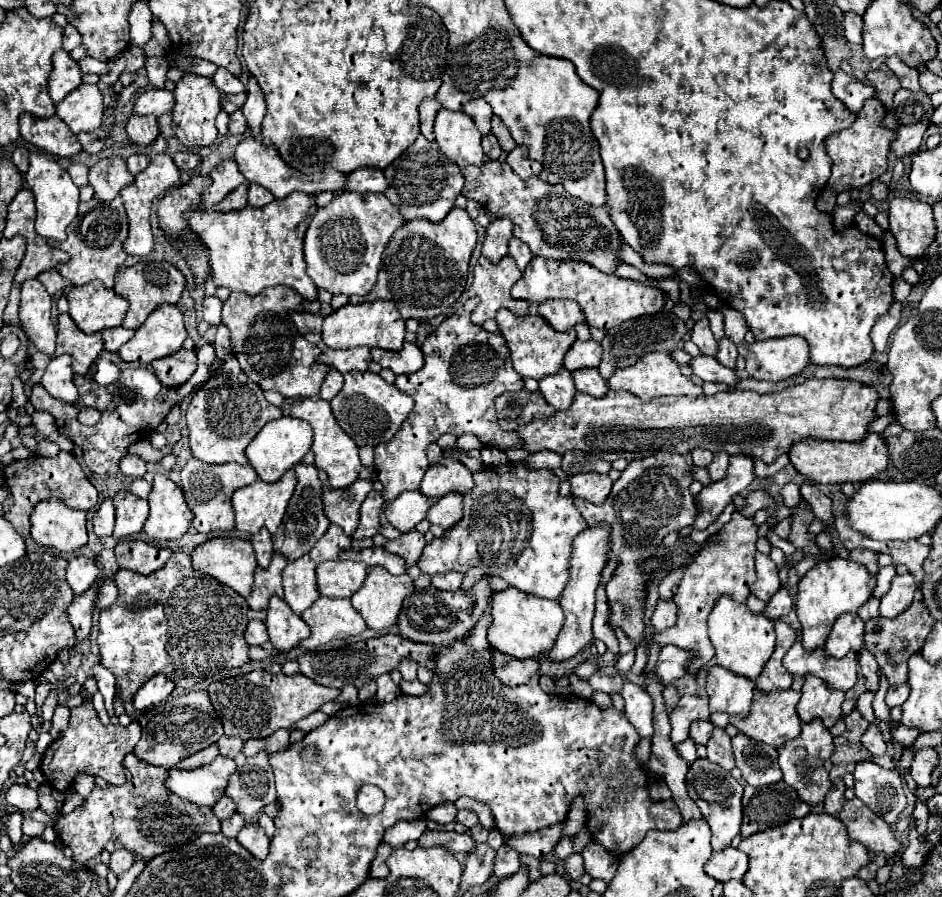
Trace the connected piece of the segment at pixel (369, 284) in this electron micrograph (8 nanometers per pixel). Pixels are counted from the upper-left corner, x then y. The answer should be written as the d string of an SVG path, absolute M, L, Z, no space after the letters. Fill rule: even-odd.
M338 193L330 205L318 207L304 237L308 275L316 287L332 295L366 295L376 285L382 253L392 233L404 225L404 217L380 193Z

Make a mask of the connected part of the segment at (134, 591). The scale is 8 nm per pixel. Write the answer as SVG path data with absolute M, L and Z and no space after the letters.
M176 551L162 569L148 577L120 569L114 581L118 587L118 597L100 613L96 641L100 647L100 663L114 673L116 687L122 691L124 701L132 699L136 689L140 689L140 685L144 685L156 673L168 675L176 683L176 687L192 689L194 685L204 683L204 679L220 673L222 669L242 667L250 661L248 643L244 639L244 629L248 623L248 605L244 597L240 597L234 589L222 585L214 577L196 571L190 563L188 553Z

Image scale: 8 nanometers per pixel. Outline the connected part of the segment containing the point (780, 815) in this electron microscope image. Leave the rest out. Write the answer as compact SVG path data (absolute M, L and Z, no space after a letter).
M784 781L754 789L746 785L744 789L744 823L742 823L742 837L754 835L774 825L782 825L794 817L804 817L810 813L810 805L800 801L798 793L784 785Z

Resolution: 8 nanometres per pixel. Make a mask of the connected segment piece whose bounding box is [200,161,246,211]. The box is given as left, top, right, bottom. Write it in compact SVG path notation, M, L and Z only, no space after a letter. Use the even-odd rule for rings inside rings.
M222 161L218 167L214 167L210 177L212 177L212 185L208 189L204 189L204 195L202 195L202 201L200 201L204 211L210 211L232 189L236 189L242 183L246 183L244 175L238 171L236 161Z

